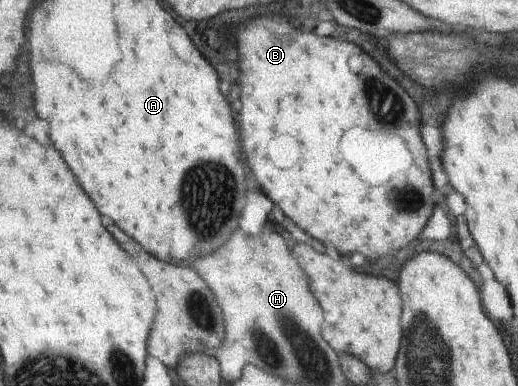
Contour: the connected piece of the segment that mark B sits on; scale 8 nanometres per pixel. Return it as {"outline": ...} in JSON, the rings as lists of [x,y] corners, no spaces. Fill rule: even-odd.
{"outline":[[[261,16],[245,22],[243,28],[239,26],[235,32],[235,40],[241,88],[240,144],[243,144],[245,160],[255,180],[261,184],[263,192],[273,200],[273,204],[277,204],[301,230],[319,242],[333,244],[341,254],[350,256],[353,252],[359,252],[365,258],[379,258],[403,248],[403,238],[405,242],[415,240],[425,228],[433,212],[433,202],[439,196],[435,194],[427,152],[419,136],[419,110],[409,94],[355,44],[295,28],[287,18],[281,16]],[[351,60],[363,62],[363,70],[351,72],[347,64]],[[353,128],[375,132],[375,142],[389,142],[385,136],[393,134],[399,142],[403,142],[401,158],[407,158],[407,166],[379,186],[367,186],[361,182],[351,164],[337,152],[337,144],[341,142],[345,130]]]}

